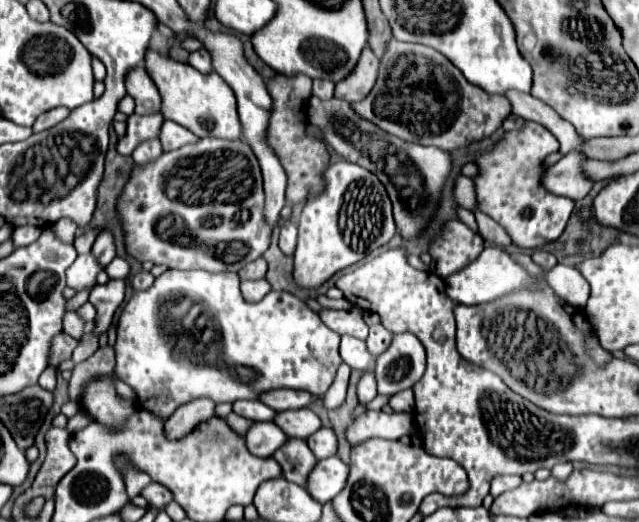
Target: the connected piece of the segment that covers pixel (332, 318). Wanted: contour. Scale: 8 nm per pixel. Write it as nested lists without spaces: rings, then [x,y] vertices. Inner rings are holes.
[[[322,308],[320,310],[320,320],[334,332],[338,334],[350,334],[360,340],[368,338],[368,326],[362,318],[362,312],[352,308],[352,310],[330,310]]]

